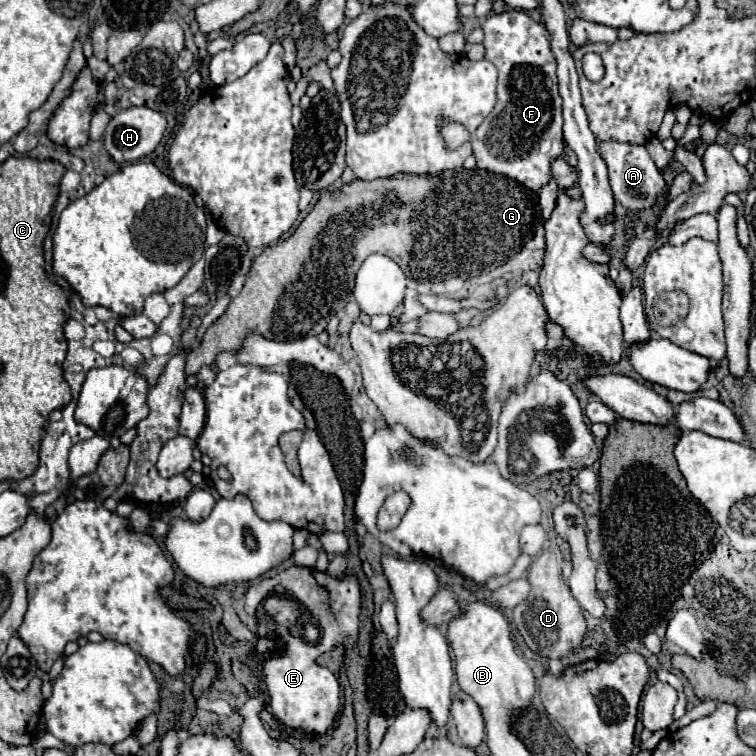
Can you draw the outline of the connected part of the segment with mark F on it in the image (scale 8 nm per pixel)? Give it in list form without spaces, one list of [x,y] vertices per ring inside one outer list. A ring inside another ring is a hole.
[[[505,11],[501,15],[489,15],[483,23],[485,33],[485,59],[491,61],[499,69],[499,85],[497,85],[497,105],[485,117],[483,125],[471,135],[473,155],[477,159],[479,169],[487,169],[493,173],[501,173],[513,181],[519,181],[531,191],[541,191],[543,185],[551,179],[551,161],[557,157],[567,159],[565,141],[563,141],[563,99],[557,93],[557,65],[551,51],[551,33],[543,23],[535,23],[525,11]]]

